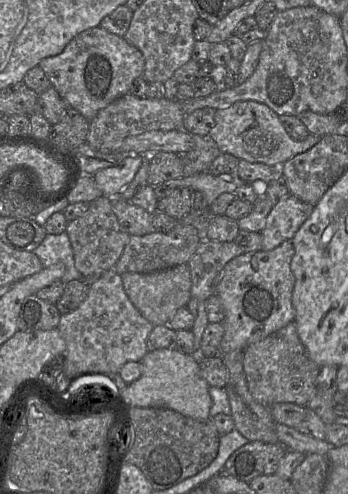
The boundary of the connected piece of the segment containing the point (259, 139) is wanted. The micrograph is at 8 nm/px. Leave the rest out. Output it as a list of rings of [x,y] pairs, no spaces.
[[[257,101],[236,102],[217,109],[215,125],[209,136],[216,143],[220,153],[227,153],[250,163],[263,163],[280,167],[287,160],[303,153],[321,140],[322,136],[310,134],[301,141],[293,139],[283,127],[279,116],[267,105]]]

